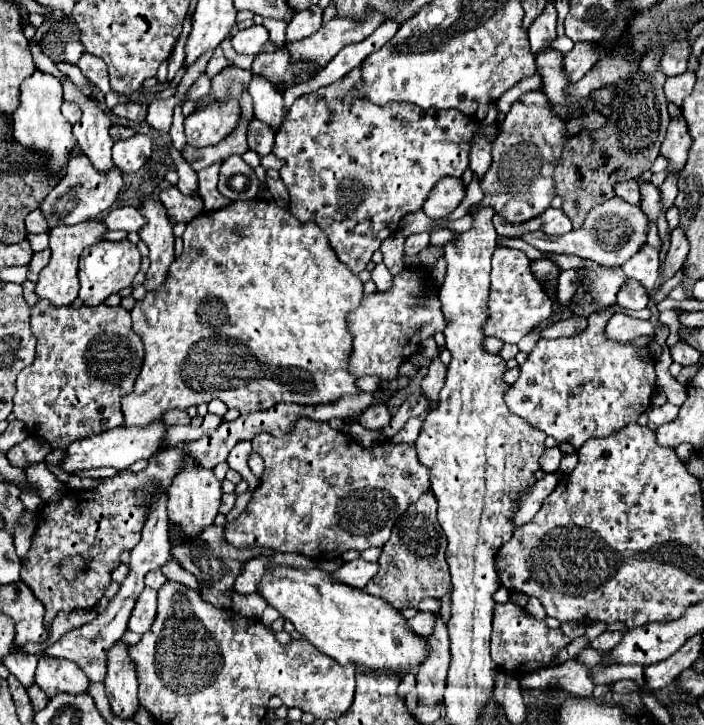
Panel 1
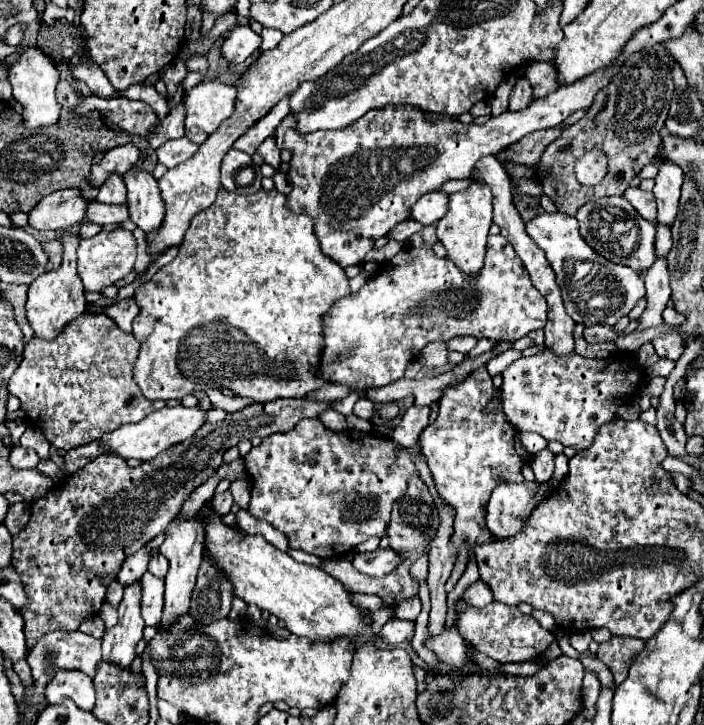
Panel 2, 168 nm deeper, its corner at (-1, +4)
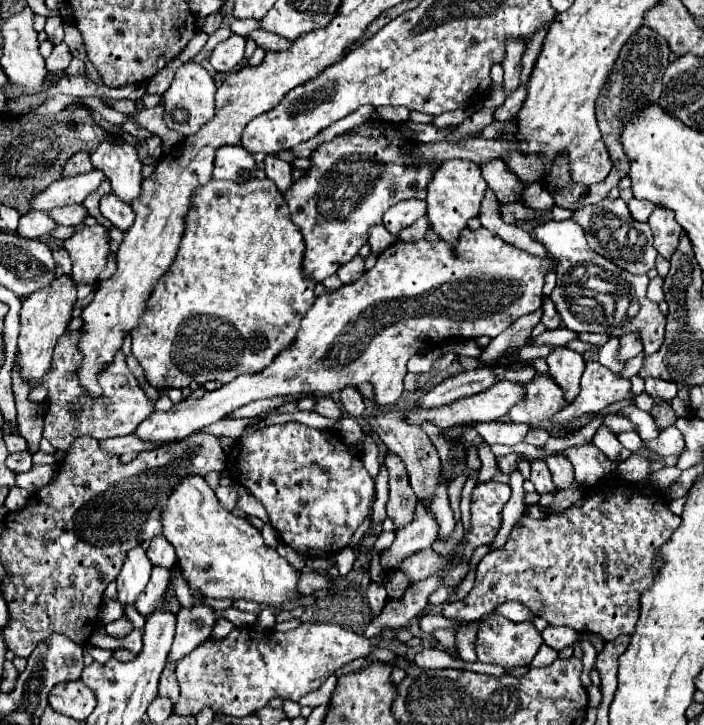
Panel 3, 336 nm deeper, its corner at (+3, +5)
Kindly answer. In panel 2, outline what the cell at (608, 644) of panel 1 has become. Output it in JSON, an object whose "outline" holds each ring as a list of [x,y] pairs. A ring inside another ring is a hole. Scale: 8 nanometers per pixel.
{"outline":[[[611,637],[609,641],[599,645],[597,657],[613,671],[615,677],[615,685],[623,683],[629,671],[629,663],[633,663],[633,657],[639,655],[645,647],[645,641],[637,639],[637,637]]]}

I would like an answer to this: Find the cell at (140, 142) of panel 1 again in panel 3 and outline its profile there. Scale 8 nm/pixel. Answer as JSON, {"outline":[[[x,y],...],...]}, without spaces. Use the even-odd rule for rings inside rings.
{"outline":[[[91,170],[73,178],[61,178],[49,184],[45,190],[33,194],[29,206],[31,210],[51,210],[67,204],[83,204],[83,200],[97,190],[97,186],[105,180],[101,170]]]}

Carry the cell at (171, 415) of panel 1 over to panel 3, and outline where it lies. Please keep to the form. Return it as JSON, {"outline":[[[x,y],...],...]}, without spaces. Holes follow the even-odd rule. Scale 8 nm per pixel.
{"outline":[[[79,330],[65,332],[59,338],[53,352],[51,368],[43,378],[43,386],[49,390],[49,396],[47,396],[49,408],[45,412],[43,438],[47,438],[55,450],[67,450],[71,442],[79,436],[91,436],[97,440],[105,440],[113,436],[127,436],[153,412],[153,402],[149,402],[145,392],[139,388],[135,376],[125,364],[123,352],[117,352],[113,364],[109,364],[109,368],[105,368],[99,374],[103,396],[93,400],[85,394],[75,374],[77,366],[81,364],[81,354],[77,352],[79,334],[81,334]]]}

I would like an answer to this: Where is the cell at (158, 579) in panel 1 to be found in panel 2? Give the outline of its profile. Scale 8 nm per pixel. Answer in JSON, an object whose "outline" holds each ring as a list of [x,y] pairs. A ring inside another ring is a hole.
{"outline":[[[163,555],[151,557],[151,561],[149,561],[149,573],[153,573],[155,577],[163,579],[167,575],[167,569],[169,569],[169,563],[167,563],[167,559]]]}

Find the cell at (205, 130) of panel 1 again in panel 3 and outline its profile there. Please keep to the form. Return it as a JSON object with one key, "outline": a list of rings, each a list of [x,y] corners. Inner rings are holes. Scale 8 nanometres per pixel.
{"outline":[[[195,62],[183,64],[175,72],[171,86],[161,96],[163,104],[165,104],[165,112],[163,112],[165,124],[183,136],[195,134],[215,114],[215,92],[217,92],[217,86],[215,86],[211,74],[201,64],[195,64]]]}

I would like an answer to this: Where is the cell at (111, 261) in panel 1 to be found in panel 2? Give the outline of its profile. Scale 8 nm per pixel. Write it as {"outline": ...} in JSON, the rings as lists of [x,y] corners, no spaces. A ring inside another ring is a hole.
{"outline":[[[115,229],[101,231],[91,239],[81,239],[77,249],[77,271],[85,285],[85,291],[103,291],[109,285],[115,285],[119,279],[127,277],[133,271],[137,259],[137,241],[131,231]]]}

